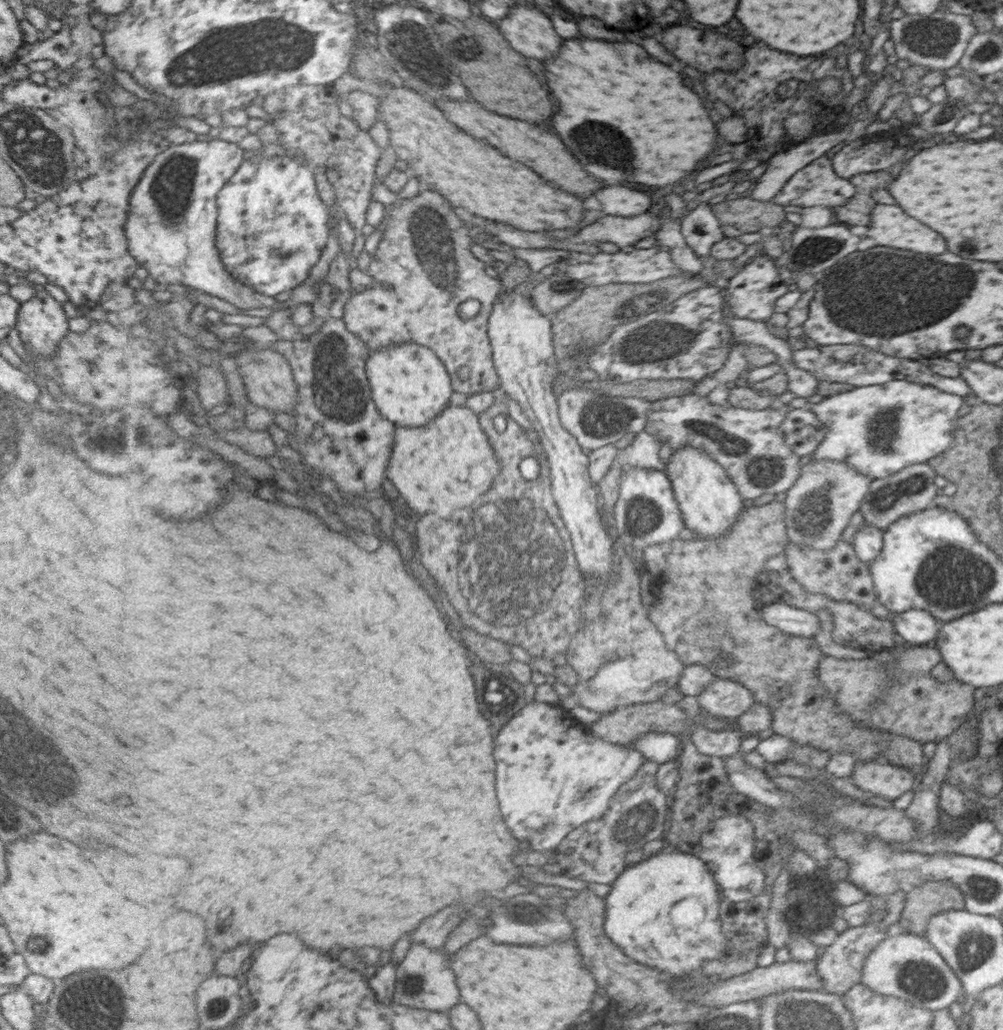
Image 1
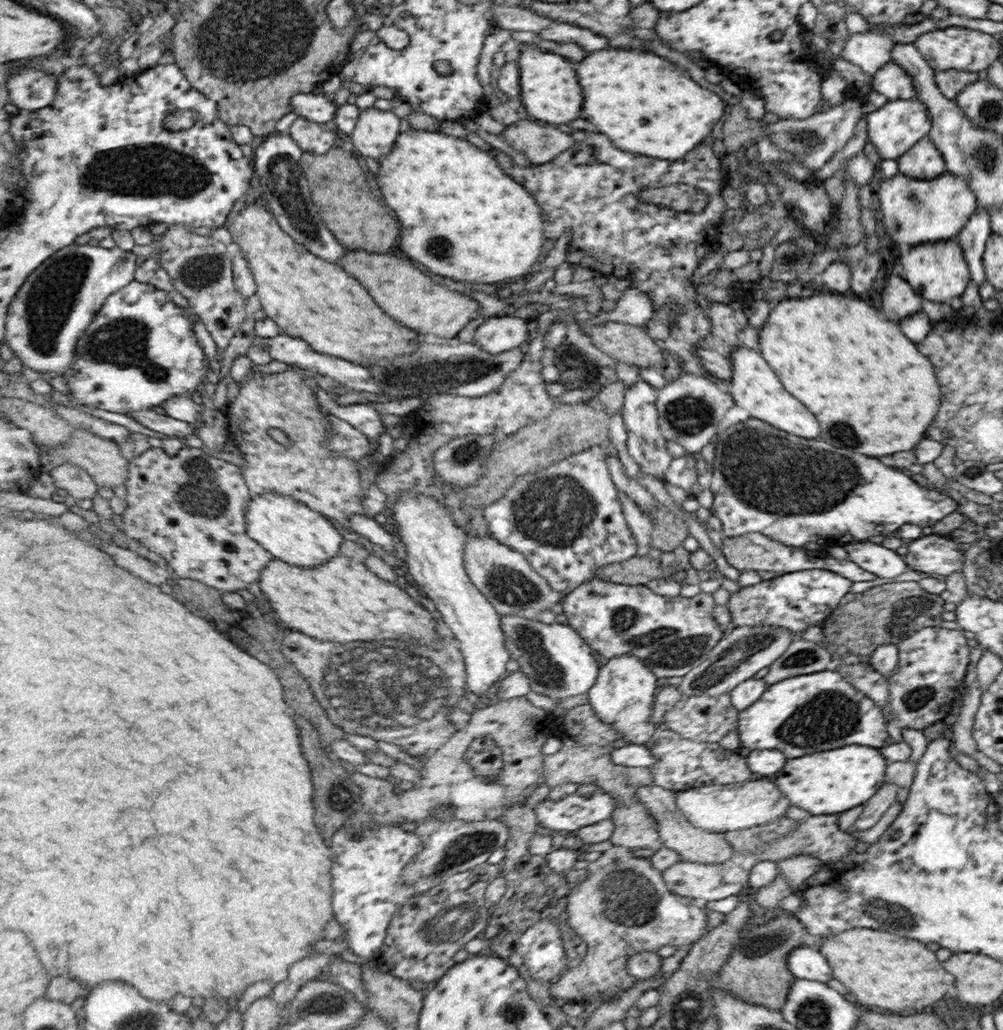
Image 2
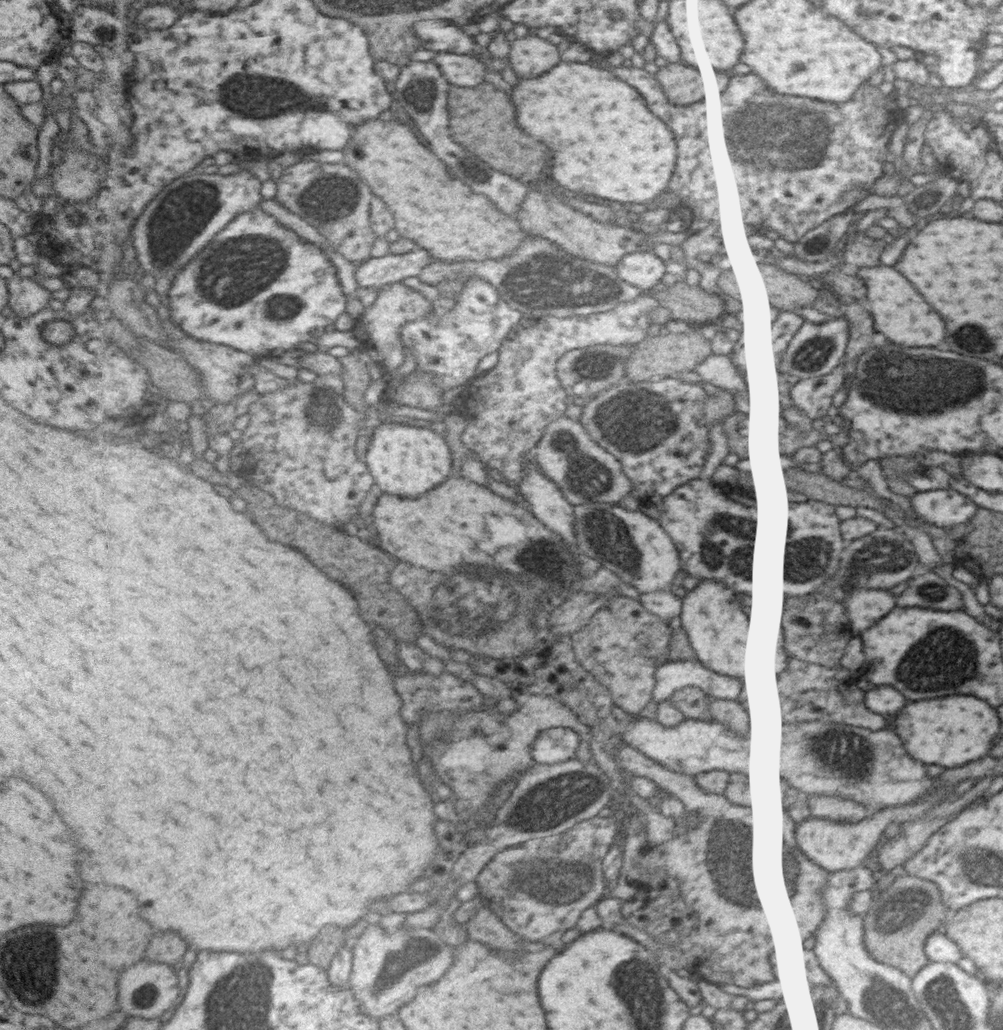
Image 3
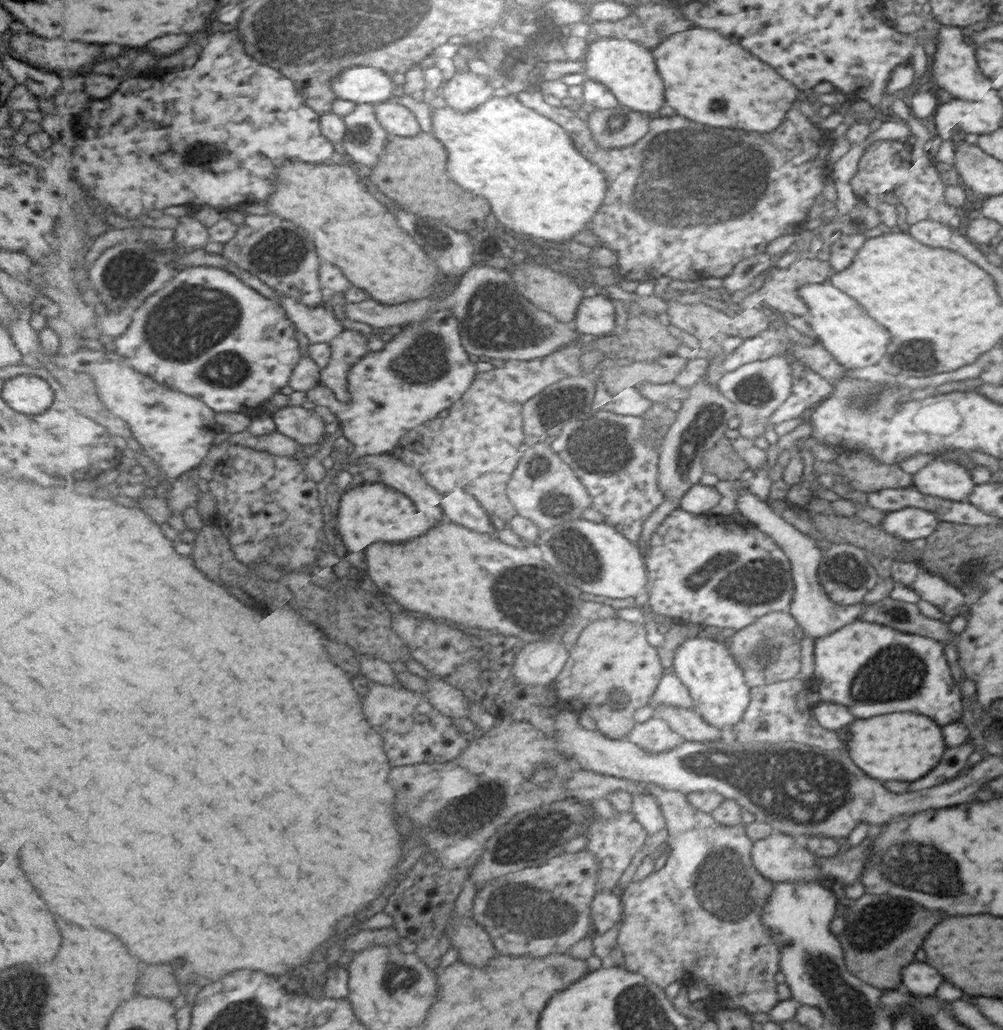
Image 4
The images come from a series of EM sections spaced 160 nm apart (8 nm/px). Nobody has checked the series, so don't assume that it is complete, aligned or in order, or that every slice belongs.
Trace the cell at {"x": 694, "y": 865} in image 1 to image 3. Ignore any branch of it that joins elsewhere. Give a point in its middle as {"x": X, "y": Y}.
{"x": 607, "y": 997}

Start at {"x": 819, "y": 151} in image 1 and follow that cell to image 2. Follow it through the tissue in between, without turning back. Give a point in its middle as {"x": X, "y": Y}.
{"x": 635, "y": 308}

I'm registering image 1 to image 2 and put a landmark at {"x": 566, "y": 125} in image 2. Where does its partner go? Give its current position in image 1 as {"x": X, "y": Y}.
{"x": 717, "y": 29}

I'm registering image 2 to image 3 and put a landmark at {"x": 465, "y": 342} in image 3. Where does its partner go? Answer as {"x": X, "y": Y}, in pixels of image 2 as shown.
{"x": 337, "y": 434}

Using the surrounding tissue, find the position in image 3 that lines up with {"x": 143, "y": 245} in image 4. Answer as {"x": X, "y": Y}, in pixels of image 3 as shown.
{"x": 189, "y": 188}

